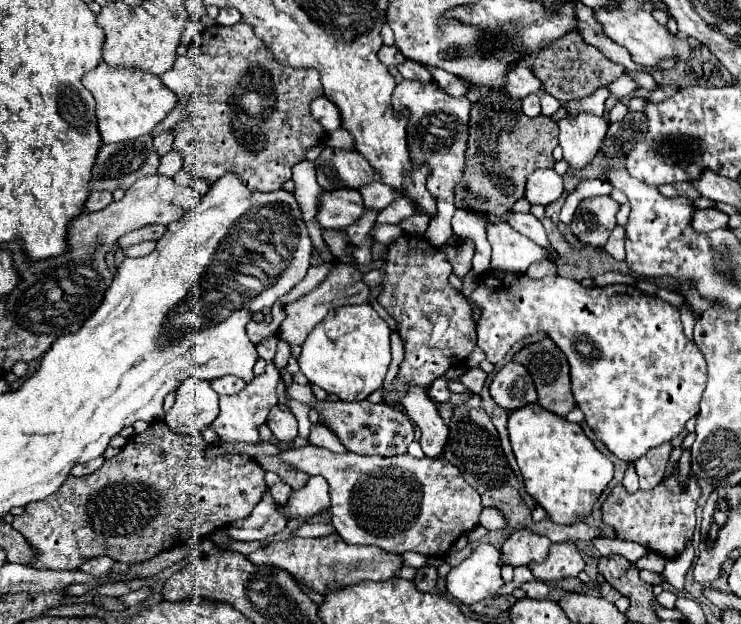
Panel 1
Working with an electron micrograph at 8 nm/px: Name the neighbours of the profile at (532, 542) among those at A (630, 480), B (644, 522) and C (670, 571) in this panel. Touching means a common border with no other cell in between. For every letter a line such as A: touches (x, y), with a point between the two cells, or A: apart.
A: apart
B: apart
C: apart

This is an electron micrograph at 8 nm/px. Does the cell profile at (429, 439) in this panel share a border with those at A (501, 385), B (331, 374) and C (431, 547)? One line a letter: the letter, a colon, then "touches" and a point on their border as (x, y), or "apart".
A: apart
B: apart
C: touches (432, 457)

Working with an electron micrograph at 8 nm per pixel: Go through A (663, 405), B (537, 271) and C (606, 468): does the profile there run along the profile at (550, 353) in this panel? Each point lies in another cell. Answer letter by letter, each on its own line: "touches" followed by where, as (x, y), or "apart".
A: touches (568, 365)
B: apart
C: touches (549, 411)

